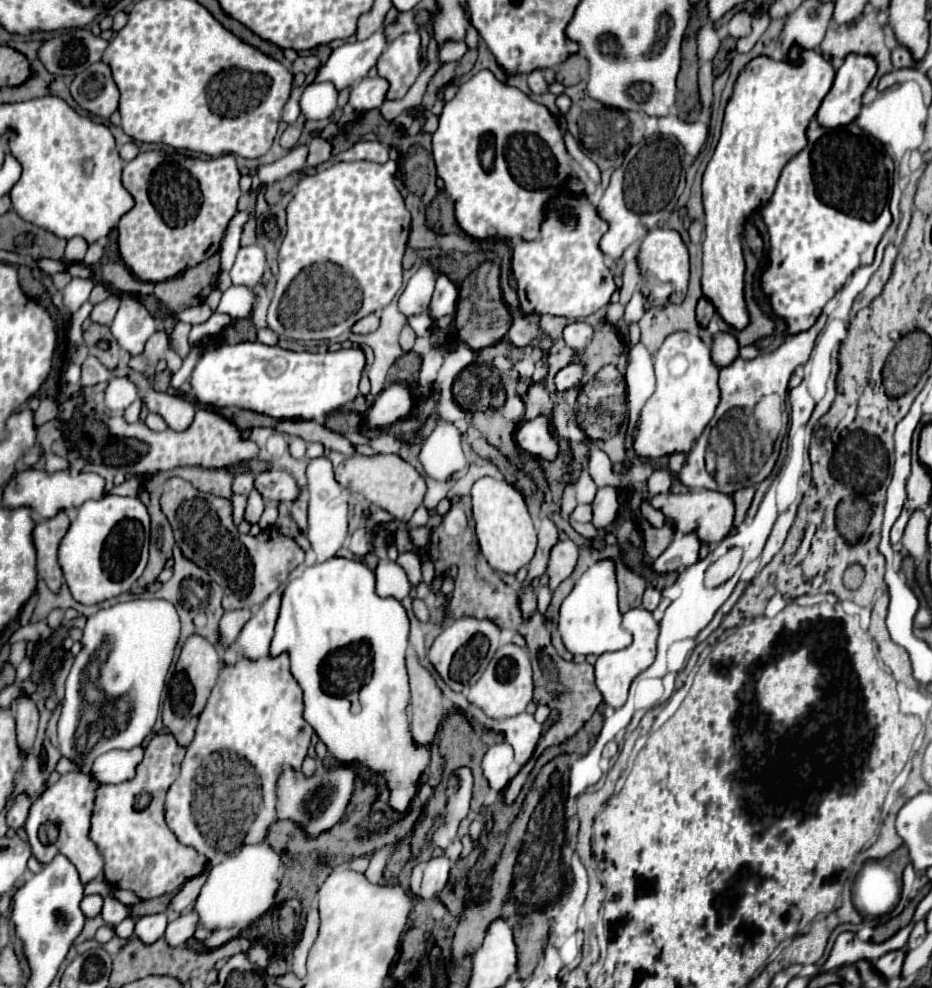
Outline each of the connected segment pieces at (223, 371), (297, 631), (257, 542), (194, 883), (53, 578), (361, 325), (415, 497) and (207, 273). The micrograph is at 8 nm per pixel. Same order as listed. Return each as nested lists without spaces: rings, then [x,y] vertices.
[[[263,343],[221,345],[205,351],[191,373],[191,387],[200,406],[239,407],[273,419],[323,421],[327,413],[355,401],[365,353],[341,349],[337,353],[293,353]]]
[[[333,557],[329,561],[323,561],[315,567],[307,567],[301,575],[297,575],[295,579],[289,581],[289,585],[285,587],[283,595],[281,595],[281,607],[279,607],[279,617],[275,623],[275,635],[271,641],[271,657],[277,657],[281,653],[287,653],[291,659],[291,673],[295,677],[295,681],[301,685],[303,693],[305,693],[305,721],[315,729],[315,733],[319,735],[319,739],[329,747],[331,755],[339,761],[339,763],[361,763],[365,767],[369,767],[371,771],[385,771],[385,777],[389,779],[389,789],[391,789],[391,797],[389,797],[389,805],[399,811],[405,813],[415,791],[417,791],[417,783],[421,773],[427,769],[429,765],[429,747],[417,747],[411,741],[409,735],[409,723],[407,723],[407,705],[409,705],[409,681],[407,681],[407,671],[405,671],[405,651],[407,651],[407,641],[409,637],[409,619],[407,613],[403,609],[403,605],[389,597],[389,599],[381,599],[375,593],[375,575],[373,571],[363,565],[361,561],[353,561],[353,559],[343,559],[343,557]]]
[[[177,477],[167,479],[161,497],[161,509],[173,525],[175,543],[181,553],[189,561],[197,563],[197,567],[207,569],[211,575],[217,575],[219,583],[223,579],[225,611],[245,607],[251,609],[263,603],[289,579],[289,573],[303,561],[303,549],[275,527],[273,531],[261,531],[259,535],[239,533],[233,523],[231,501],[197,491],[189,481]]]
[[[205,873],[189,879],[189,881],[183,885],[183,889],[173,895],[173,899],[169,901],[169,909],[175,911],[175,913],[181,913],[181,911],[185,911],[187,907],[191,907],[191,905],[195,903],[197,895],[199,895],[203,883],[205,883]]]
[[[59,511],[53,519],[37,521],[33,527],[33,545],[37,551],[37,573],[51,591],[59,591],[63,583],[63,571],[57,563],[57,549],[69,525],[71,521],[65,515],[65,511]]]
[[[367,315],[367,317],[359,319],[359,321],[351,327],[351,331],[353,331],[353,333],[359,333],[359,335],[365,335],[365,333],[375,331],[377,327],[379,327],[379,317],[377,317],[377,315]]]
[[[351,455],[339,467],[335,467],[335,479],[347,487],[351,493],[365,497],[369,503],[389,511],[399,521],[409,521],[413,511],[423,503],[425,497],[425,479],[417,469],[405,461],[401,455]]]
[[[213,255],[197,267],[185,269],[181,275],[155,283],[155,297],[171,311],[183,311],[207,299],[219,277],[219,255]]]

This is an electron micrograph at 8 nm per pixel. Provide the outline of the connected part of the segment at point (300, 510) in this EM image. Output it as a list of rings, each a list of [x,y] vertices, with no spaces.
[[[297,497],[293,503],[289,503],[291,507],[291,515],[295,519],[295,523],[299,525],[299,529],[307,529],[307,499],[305,497]]]

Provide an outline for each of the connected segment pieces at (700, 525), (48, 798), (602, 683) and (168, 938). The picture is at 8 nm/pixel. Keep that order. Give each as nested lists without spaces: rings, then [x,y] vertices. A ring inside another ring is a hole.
[[[687,491],[687,493],[659,493],[655,497],[651,497],[651,505],[661,509],[665,513],[665,517],[669,517],[671,521],[675,521],[677,531],[695,531],[701,539],[701,543],[717,543],[723,537],[729,535],[731,527],[733,527],[733,499],[731,495],[719,493],[719,491]]]
[[[71,771],[61,775],[53,785],[49,785],[31,805],[29,817],[25,821],[25,833],[33,849],[33,857],[45,865],[49,863],[57,853],[67,855],[67,859],[77,867],[81,875],[81,883],[93,881],[101,871],[103,871],[103,859],[95,847],[95,843],[89,839],[89,821],[91,821],[91,811],[93,811],[93,801],[95,801],[95,789],[97,781],[89,775],[83,775],[81,771]],[[53,821],[59,827],[59,835],[55,843],[43,845],[39,841],[38,831],[41,823]]]
[[[629,609],[623,615],[623,627],[633,633],[633,643],[627,649],[599,655],[597,663],[595,663],[597,687],[603,693],[605,703],[611,705],[611,707],[621,707],[627,701],[627,691],[629,691],[631,681],[653,663],[655,641],[657,641],[657,635],[659,635],[659,623],[653,619],[651,611],[647,611],[647,609]]]
[[[185,913],[179,915],[175,921],[171,921],[167,925],[165,931],[165,943],[169,943],[169,947],[181,947],[187,943],[187,939],[193,937],[197,927],[197,913]]]

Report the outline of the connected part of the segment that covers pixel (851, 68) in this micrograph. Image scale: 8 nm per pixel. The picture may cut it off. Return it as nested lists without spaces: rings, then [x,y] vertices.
[[[847,55],[817,111],[817,121],[829,129],[853,123],[861,109],[861,97],[875,73],[877,65],[869,55]]]

